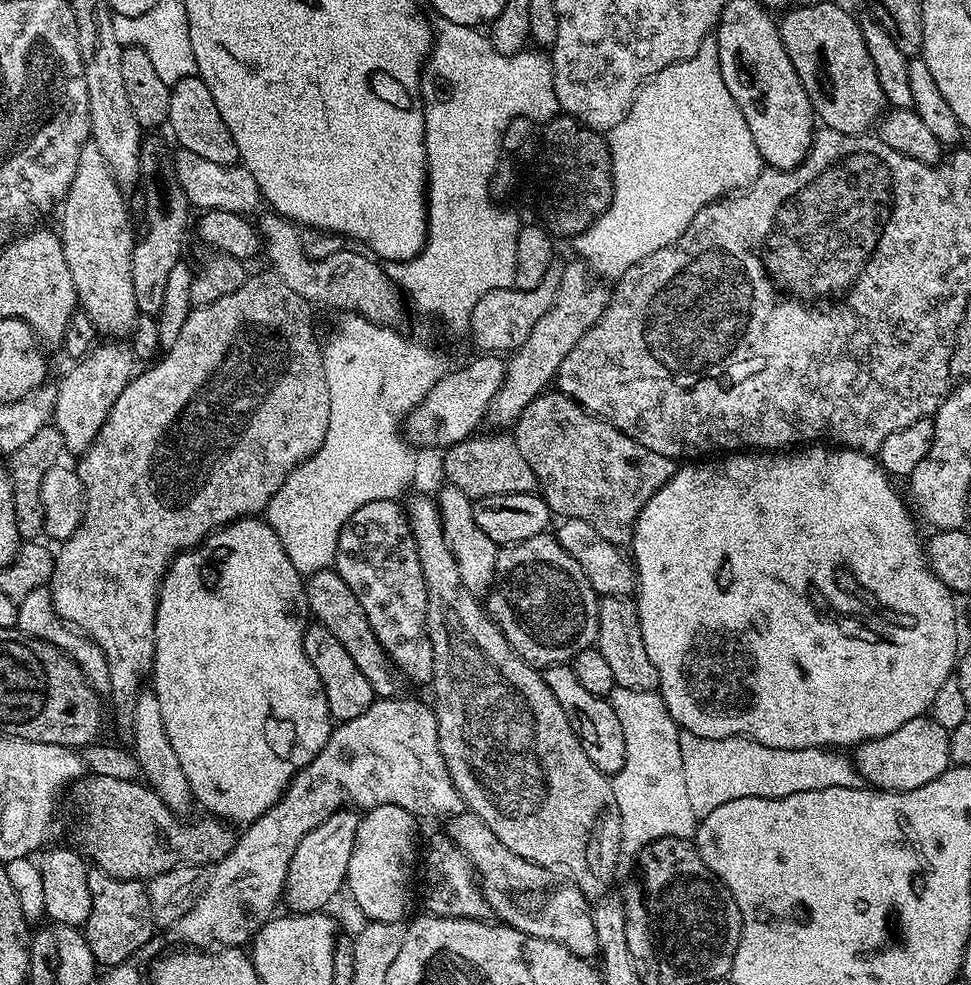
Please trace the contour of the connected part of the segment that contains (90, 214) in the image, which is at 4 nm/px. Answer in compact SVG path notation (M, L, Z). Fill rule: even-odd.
M94 143L85 144L78 158L78 166L74 170L74 178L68 187L68 194L59 209L61 212L58 235L62 242L66 266L70 266L70 278L74 278L79 311L88 315L90 322L94 322L97 333L104 338L127 337L136 325L138 315L134 302L134 278L130 274L134 232L132 236L132 220L128 217L128 204L124 200L127 200L125 193L116 185L110 166L106 166L106 158L102 158L102 150L98 150Z

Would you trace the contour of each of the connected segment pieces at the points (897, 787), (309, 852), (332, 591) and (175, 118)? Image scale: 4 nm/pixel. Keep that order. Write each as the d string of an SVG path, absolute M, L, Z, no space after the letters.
M925 714L910 718L906 726L898 726L898 730L882 738L857 744L854 749L854 763L860 771L861 781L881 792L918 790L918 786L934 782L934 778L941 776L952 764L948 733L949 729L938 726L931 715Z
M352 810L330 814L326 822L314 826L294 850L284 883L283 903L292 914L318 912L327 909L328 903L345 887L350 866L350 854L354 854L354 838L360 825L360 816Z
M321 568L320 571L312 573L306 580L306 591L308 593L308 610L314 617L315 623L326 626L338 642L342 642L342 647L350 653L350 658L354 658L358 670L366 674L366 679L376 692L377 697L392 698L397 695L396 680L398 673L392 666L388 655L382 650L370 622L366 618L366 610L362 610L362 602L346 586L346 582L332 568Z
M194 75L182 78L171 85L171 89L167 127L172 128L176 135L177 145L190 150L190 154L198 154L198 158L218 162L218 166L240 164L238 142L234 142L234 134L230 134L230 126L222 122L222 114L218 114L218 106L214 103L214 94L210 94L210 86L206 86L199 75Z

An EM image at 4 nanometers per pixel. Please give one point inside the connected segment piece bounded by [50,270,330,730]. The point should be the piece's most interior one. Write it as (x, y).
(206, 437)

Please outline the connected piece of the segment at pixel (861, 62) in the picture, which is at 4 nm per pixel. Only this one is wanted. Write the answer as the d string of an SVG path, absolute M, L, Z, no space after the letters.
M820 2L787 9L781 16L784 17L779 17L778 27L782 46L786 46L786 54L790 54L790 62L810 98L812 111L818 117L819 123L823 127L851 136L867 133L871 129L868 127L872 123L873 127L883 117L886 101L882 94L882 85L878 82L878 70L874 70L874 62L870 62L870 50L866 50L866 42L860 29L861 21L855 20L846 9L839 8L836 4Z

